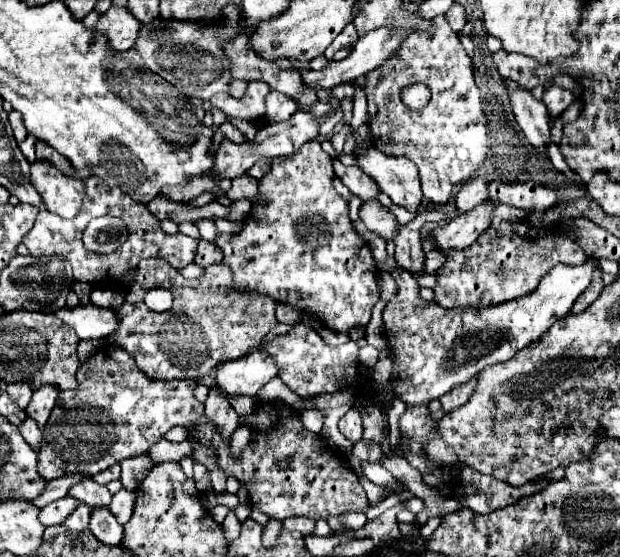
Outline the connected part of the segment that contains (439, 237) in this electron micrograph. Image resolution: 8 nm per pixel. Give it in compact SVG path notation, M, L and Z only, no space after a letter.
M488 198L488 200L480 202L478 206L474 206L472 210L458 214L446 226L432 230L430 236L434 238L434 242L440 250L446 250L446 248L462 250L462 248L474 244L476 238L490 226L492 216L494 216L494 208L498 204L500 204L498 200Z

